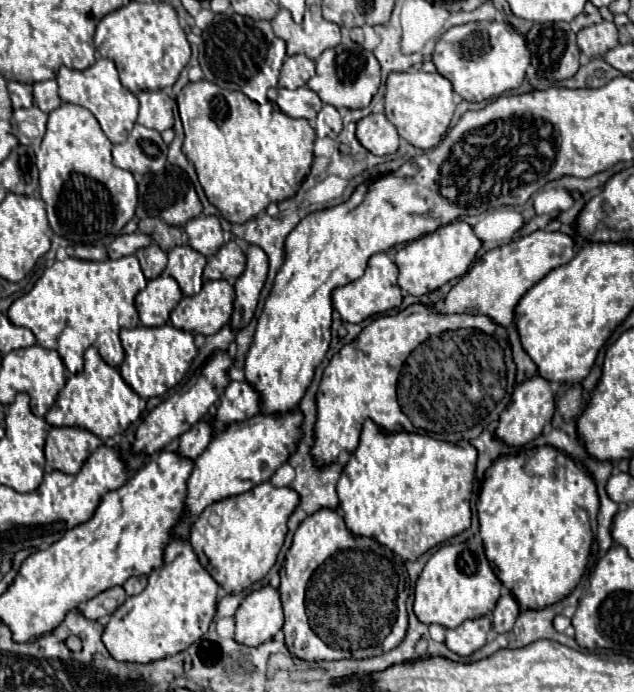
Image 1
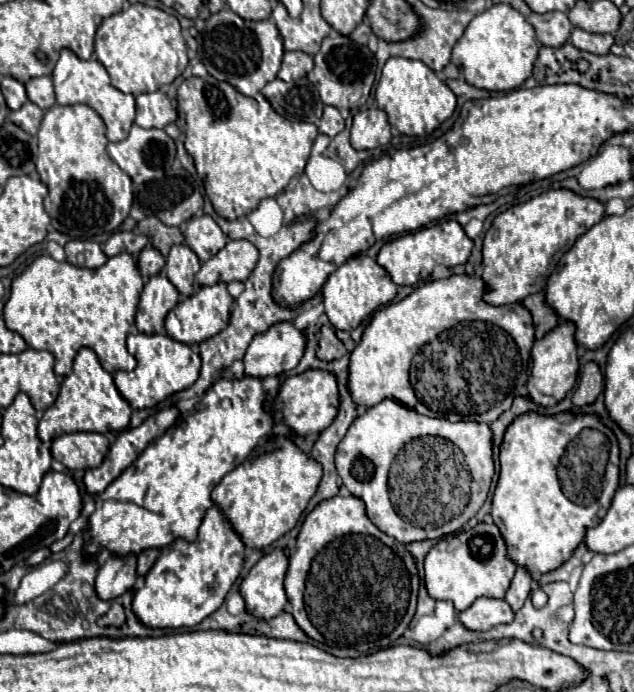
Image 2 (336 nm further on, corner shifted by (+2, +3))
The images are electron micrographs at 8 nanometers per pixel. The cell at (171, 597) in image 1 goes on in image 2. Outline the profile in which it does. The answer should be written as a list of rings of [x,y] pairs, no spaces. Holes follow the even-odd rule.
[[[210,507],[198,527],[196,541],[186,543],[184,539],[176,539],[160,551],[160,559],[148,571],[144,587],[134,593],[132,611],[140,623],[152,629],[194,627],[224,603],[226,593],[240,575],[242,563],[244,543],[222,517],[220,509]]]

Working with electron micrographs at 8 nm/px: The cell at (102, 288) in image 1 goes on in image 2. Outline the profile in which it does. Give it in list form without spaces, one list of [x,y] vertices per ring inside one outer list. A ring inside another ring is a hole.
[[[128,253],[110,257],[98,269],[76,267],[68,261],[58,263],[50,255],[42,255],[20,277],[12,281],[10,299],[4,305],[4,321],[6,321],[6,327],[20,333],[32,349],[50,351],[56,357],[56,375],[60,377],[70,375],[72,361],[80,351],[80,347],[94,349],[100,359],[100,365],[108,373],[114,373],[120,369],[132,371],[136,365],[132,365],[132,355],[126,349],[126,337],[134,327],[134,313],[142,293],[142,285],[144,281],[136,267],[136,259]]]

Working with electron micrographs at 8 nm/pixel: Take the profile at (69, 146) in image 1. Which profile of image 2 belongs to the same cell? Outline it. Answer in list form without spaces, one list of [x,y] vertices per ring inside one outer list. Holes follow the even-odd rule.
[[[54,105],[44,113],[40,131],[40,151],[36,159],[36,169],[42,183],[48,187],[48,197],[44,199],[44,207],[52,219],[52,227],[70,239],[92,239],[102,233],[114,233],[122,221],[130,213],[132,205],[132,179],[108,159],[106,153],[106,127],[102,117],[90,109],[88,105]]]

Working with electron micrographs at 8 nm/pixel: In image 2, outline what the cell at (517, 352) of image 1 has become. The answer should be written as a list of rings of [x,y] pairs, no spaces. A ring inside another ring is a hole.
[[[542,293],[530,295],[522,301],[522,305],[530,311],[532,319],[534,319],[534,329],[536,329],[536,339],[542,339],[548,331],[552,331],[558,325],[558,317],[554,315],[554,311],[544,303]]]

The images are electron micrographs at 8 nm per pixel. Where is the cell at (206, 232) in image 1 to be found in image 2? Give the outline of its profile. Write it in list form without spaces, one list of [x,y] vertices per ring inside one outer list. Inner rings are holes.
[[[210,215],[192,217],[184,231],[184,239],[184,243],[192,247],[200,261],[208,261],[228,243],[228,237],[220,231],[218,223]]]

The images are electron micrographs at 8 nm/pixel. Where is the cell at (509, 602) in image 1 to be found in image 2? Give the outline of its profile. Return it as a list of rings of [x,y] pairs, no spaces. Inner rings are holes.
[[[518,567],[518,569],[516,569],[516,575],[514,575],[514,579],[512,579],[512,585],[510,585],[510,589],[506,591],[506,595],[504,595],[504,601],[512,607],[514,613],[520,611],[520,607],[524,605],[530,589],[532,589],[532,577],[530,577],[530,573],[528,573],[526,569]]]

